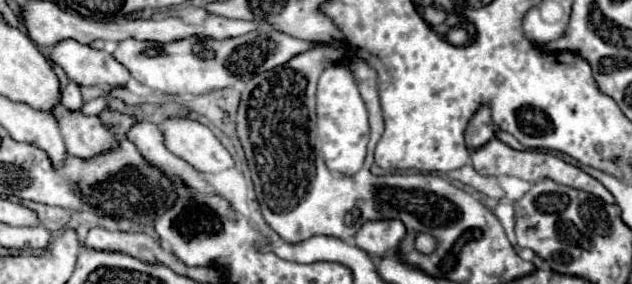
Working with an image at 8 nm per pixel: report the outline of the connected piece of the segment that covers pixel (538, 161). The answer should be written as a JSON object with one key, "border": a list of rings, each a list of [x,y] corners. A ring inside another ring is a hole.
{"border":[[[491,140],[487,146],[483,146],[481,150],[473,152],[471,154],[473,158],[473,166],[477,172],[481,172],[483,176],[517,176],[521,180],[527,180],[527,182],[537,182],[537,180],[543,180],[543,178],[551,178],[555,180],[557,184],[563,184],[563,186],[571,186],[571,188],[577,188],[577,190],[583,190],[583,192],[589,192],[589,194],[595,194],[599,196],[601,200],[613,204],[613,194],[601,184],[597,182],[593,176],[585,174],[581,168],[575,168],[567,162],[563,162],[561,158],[553,156],[553,154],[547,154],[547,152],[539,152],[539,150],[525,150],[525,152],[519,152],[519,150],[513,150],[509,148],[507,144],[501,144],[501,140]]]}

